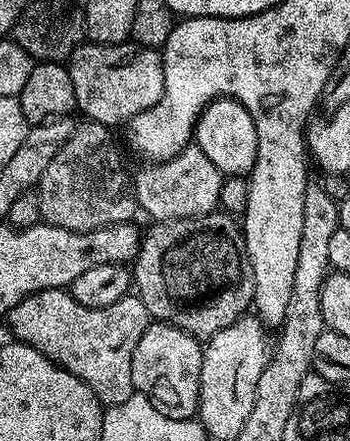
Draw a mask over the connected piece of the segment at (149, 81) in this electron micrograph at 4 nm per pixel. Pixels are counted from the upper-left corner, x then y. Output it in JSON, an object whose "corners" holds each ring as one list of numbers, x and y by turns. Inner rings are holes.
{"corners":[[80,42,66,61,69,78,73,78,76,109,84,112,88,121,108,126,126,125,127,121,149,106,156,104,165,90,163,58,158,48,142,48,134,42,121,44,92,44]]}

